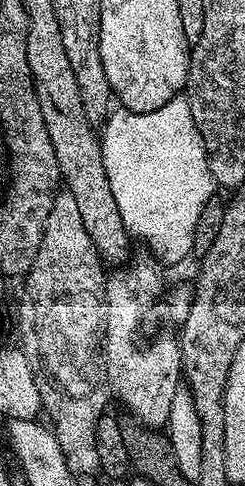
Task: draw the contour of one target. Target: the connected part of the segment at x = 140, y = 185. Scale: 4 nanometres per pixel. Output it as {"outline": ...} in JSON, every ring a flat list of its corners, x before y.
{"outline":[[181,94,152,113,132,113,125,109,116,111,109,116,110,128,106,132,103,130,100,135,102,160,108,173,112,197,116,197,116,209,120,209,120,217,127,231,137,242,139,239,140,242,147,243,151,251,149,254,163,264,178,263,181,259,191,258,194,250,192,233,196,233,198,208,215,194,216,184,209,171,205,146,193,123,189,101,185,94]]}

